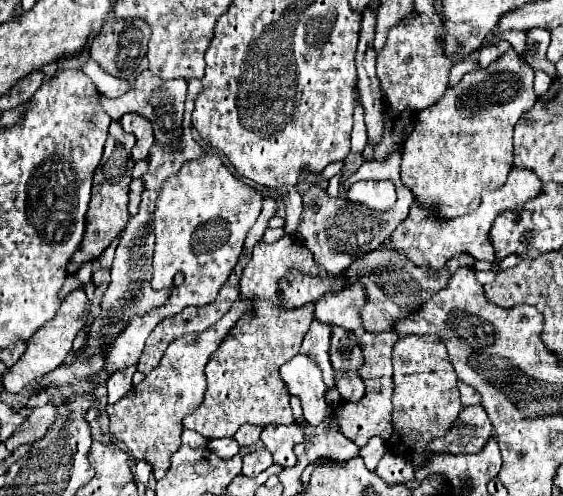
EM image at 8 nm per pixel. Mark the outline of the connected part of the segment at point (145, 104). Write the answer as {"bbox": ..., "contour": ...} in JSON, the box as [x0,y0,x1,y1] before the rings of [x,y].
{"bbox":[99,70,187,144],"contour":[[[149,70],[141,72],[137,80],[133,82],[133,90],[129,90],[125,96],[107,100],[99,96],[99,104],[105,108],[112,120],[119,120],[126,113],[135,112],[153,124],[155,130],[155,142],[157,144],[173,144],[175,140],[181,138],[181,122],[183,122],[183,102],[185,102],[185,92],[187,92],[187,80],[177,78],[177,80],[163,80],[153,76]]]}

